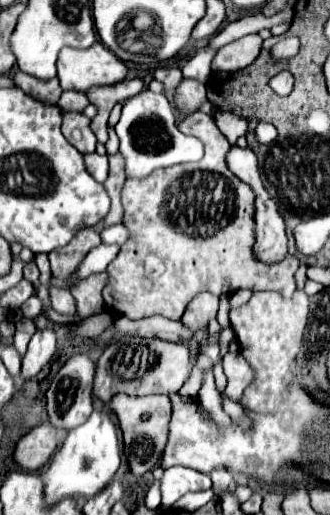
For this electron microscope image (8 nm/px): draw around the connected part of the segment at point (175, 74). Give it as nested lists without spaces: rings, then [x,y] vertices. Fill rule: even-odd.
[[[162,66],[162,68],[156,68],[154,78],[164,84],[164,92],[166,94],[174,94],[178,84],[182,82],[182,72],[176,66]]]

